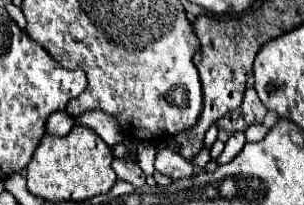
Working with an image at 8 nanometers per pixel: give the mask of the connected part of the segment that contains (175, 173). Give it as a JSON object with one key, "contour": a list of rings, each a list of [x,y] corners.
{"contour":[[[159,140],[157,142],[157,158],[155,158],[155,170],[173,178],[173,180],[179,180],[179,178],[189,178],[195,174],[195,168],[189,166],[189,162],[185,162],[179,154],[175,154],[167,140]]]}

